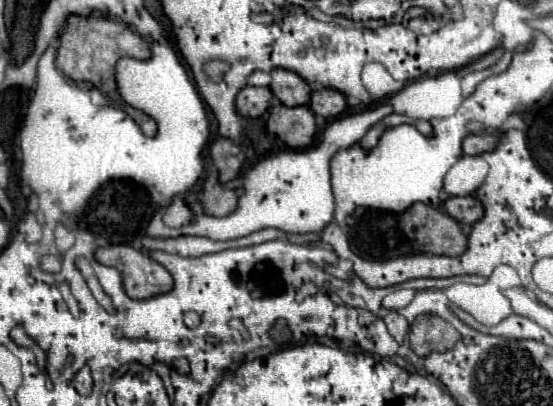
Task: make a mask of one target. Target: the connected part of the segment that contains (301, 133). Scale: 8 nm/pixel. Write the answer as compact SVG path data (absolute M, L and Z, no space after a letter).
M275 103L269 109L267 131L277 135L283 143L293 149L305 149L313 143L315 135L315 115L309 107L285 107Z

